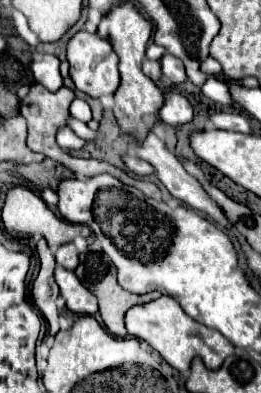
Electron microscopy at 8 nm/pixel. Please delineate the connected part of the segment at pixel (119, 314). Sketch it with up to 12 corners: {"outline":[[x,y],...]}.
{"outline":[[98,244],[80,256],[78,280],[98,298],[114,336],[126,336],[124,314],[160,292],[132,294]]}

